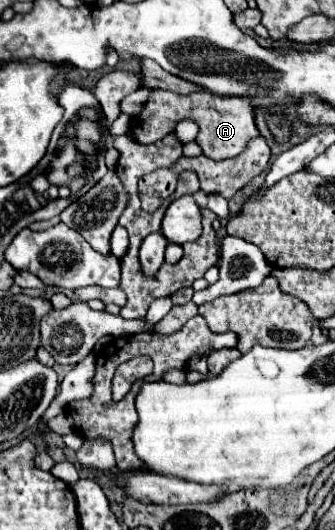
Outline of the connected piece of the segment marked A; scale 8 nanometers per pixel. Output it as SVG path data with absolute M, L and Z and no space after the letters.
M152 91L148 103L144 105L142 113L132 119L132 133L134 139L140 139L140 143L154 143L168 133L174 131L174 127L182 119L192 119L198 123L200 131L196 137L196 143L202 147L204 155L222 161L236 157L240 151L246 149L246 143L252 137L258 137L258 129L254 125L254 111L244 97L222 97L222 95L212 95L208 91L200 91L194 95L174 95L166 91Z

